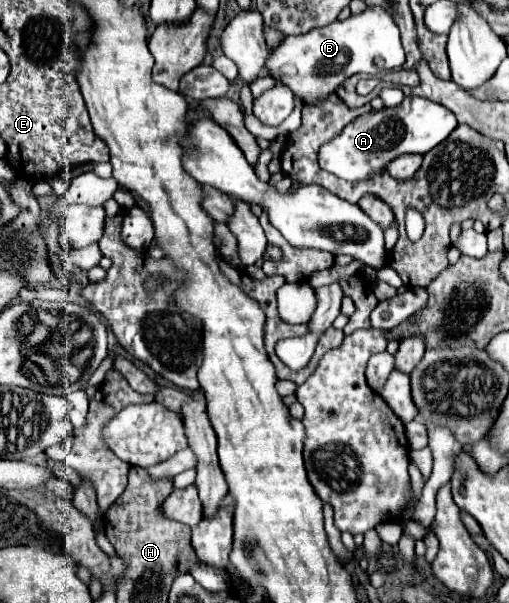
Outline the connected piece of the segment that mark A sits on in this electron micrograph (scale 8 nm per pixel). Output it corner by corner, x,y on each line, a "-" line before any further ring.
408,95
398,107
370,111
350,121
342,129
342,133
338,133
334,139
320,147
320,163
322,169
334,173
340,179
352,183
368,181
370,175
386,169
386,165
400,155
428,153
438,143
442,143
456,125
458,121
454,119
454,113
446,107
440,107
438,103
416,95

